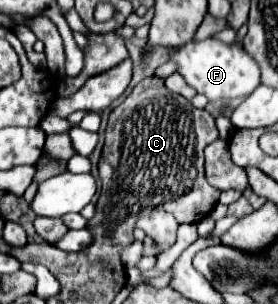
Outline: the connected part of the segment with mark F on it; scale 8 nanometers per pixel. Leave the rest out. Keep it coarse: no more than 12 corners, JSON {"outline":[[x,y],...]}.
{"outline":[[215,39],[173,49],[171,61],[209,101],[259,85],[259,65]]}

